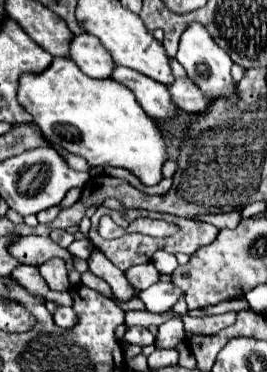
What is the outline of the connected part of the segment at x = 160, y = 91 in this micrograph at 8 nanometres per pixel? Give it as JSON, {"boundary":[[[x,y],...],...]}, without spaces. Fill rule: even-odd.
{"boundary":[[[116,66],[112,78],[116,82],[124,84],[126,88],[130,88],[134,92],[138,104],[152,118],[168,122],[178,116],[178,106],[172,102],[168,88],[164,84],[158,84],[158,82],[150,80],[148,76],[142,76],[136,70],[130,70],[124,66]]]}

